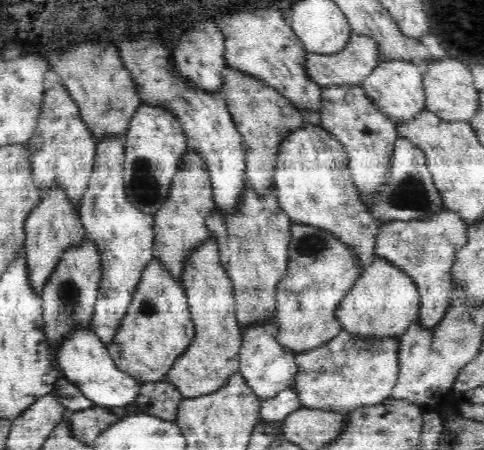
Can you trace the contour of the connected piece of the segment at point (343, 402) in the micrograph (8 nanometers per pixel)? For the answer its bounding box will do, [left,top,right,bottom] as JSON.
[296,330,400,414]

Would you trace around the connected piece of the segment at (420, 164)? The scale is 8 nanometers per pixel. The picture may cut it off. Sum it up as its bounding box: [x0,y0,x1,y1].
[362,137,445,222]

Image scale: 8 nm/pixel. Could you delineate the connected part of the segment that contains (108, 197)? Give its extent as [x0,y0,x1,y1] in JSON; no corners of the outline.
[78,135,155,346]

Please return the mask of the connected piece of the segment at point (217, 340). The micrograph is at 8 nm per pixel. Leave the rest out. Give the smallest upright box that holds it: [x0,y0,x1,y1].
[165,235,242,398]

